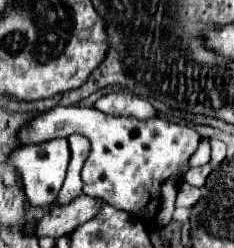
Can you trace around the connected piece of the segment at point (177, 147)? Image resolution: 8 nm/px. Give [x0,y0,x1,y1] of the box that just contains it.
[20,106,200,224]

